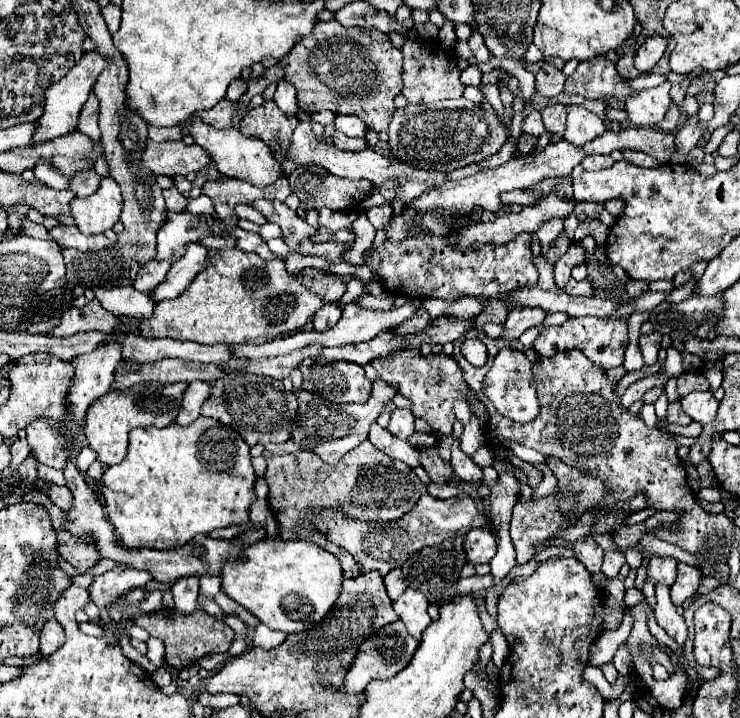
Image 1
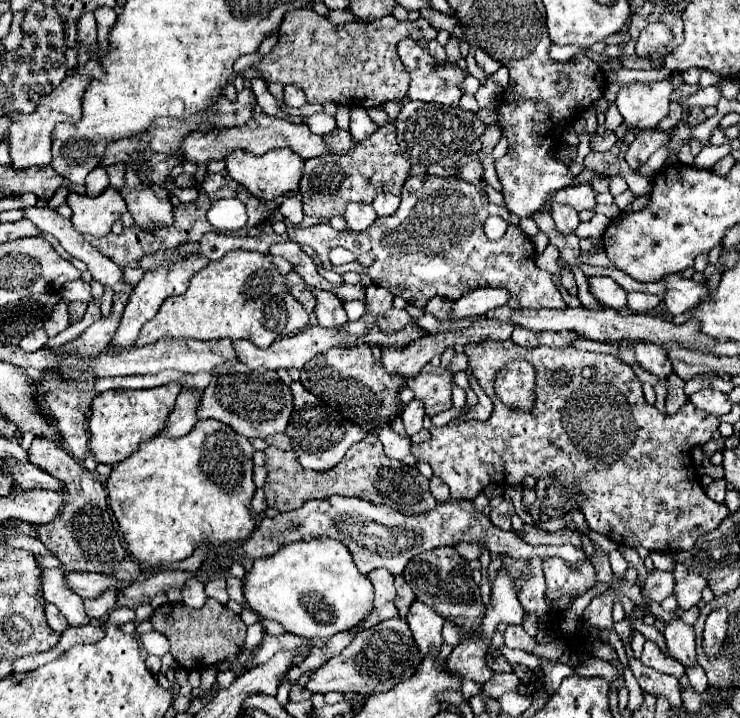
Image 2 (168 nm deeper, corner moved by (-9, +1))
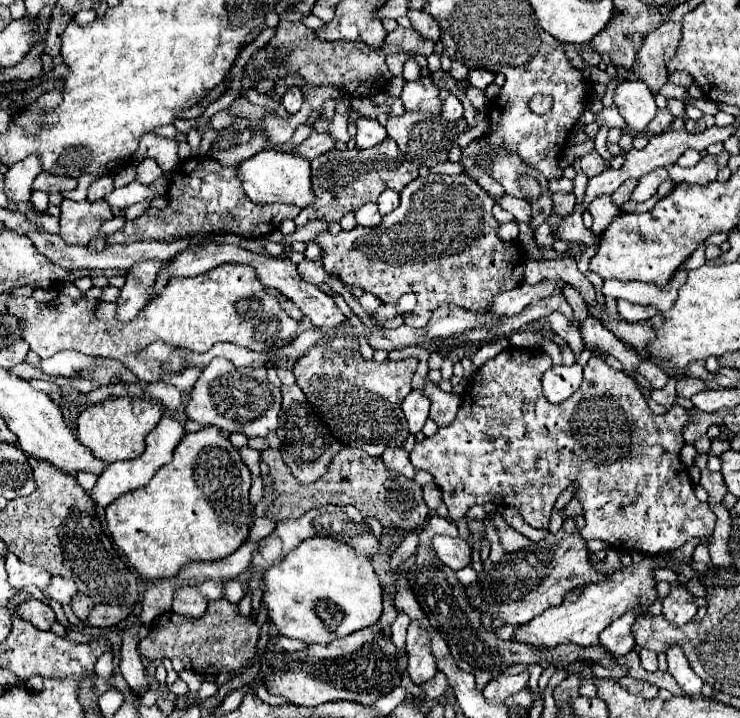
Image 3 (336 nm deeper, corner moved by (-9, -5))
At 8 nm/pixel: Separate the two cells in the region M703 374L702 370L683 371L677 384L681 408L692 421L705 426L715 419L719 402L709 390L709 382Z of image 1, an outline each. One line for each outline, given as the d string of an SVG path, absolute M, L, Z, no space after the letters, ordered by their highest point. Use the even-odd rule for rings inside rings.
M702 370L683 371L677 378L680 397L688 395L692 391L708 391L710 389L709 382L703 374Z
M710 390L692 391L688 395L680 397L680 405L692 421L705 426L715 419L719 402Z

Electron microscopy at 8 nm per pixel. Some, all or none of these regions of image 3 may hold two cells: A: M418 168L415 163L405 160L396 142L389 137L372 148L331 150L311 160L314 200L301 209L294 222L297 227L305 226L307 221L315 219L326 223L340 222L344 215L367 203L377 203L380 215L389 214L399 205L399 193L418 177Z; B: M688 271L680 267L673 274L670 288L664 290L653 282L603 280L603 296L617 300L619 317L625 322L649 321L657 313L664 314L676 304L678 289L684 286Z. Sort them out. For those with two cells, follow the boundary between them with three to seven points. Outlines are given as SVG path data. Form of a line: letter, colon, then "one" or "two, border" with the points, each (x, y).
A: two, border (398, 193), (393, 189), (386, 188), (376, 199), (377, 202)
B: two, border (616, 299), (625, 299), (632, 304), (651, 305), (657, 312)

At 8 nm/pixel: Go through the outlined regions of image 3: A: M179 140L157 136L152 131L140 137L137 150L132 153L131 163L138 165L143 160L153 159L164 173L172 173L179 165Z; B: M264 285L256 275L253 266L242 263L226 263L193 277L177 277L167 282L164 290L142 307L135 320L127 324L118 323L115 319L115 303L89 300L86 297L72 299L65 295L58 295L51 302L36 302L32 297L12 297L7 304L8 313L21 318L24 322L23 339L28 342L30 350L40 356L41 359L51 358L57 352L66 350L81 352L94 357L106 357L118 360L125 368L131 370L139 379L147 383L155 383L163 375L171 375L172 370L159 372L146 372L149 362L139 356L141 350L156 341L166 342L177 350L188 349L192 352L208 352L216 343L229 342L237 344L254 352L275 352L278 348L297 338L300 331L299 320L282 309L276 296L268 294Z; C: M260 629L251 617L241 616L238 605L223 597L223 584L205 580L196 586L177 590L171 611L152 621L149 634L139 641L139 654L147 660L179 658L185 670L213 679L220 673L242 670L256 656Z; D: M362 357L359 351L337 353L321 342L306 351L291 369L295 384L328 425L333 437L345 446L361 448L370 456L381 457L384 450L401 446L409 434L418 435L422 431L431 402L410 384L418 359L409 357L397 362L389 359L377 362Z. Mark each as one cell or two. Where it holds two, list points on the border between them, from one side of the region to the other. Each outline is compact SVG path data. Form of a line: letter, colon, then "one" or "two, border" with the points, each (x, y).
A: one
B: one
C: two, border (222, 597), (212, 600), (207, 605), (203, 614), (197, 618), (170, 611)
D: two, border (412, 388), (400, 404), (410, 433)

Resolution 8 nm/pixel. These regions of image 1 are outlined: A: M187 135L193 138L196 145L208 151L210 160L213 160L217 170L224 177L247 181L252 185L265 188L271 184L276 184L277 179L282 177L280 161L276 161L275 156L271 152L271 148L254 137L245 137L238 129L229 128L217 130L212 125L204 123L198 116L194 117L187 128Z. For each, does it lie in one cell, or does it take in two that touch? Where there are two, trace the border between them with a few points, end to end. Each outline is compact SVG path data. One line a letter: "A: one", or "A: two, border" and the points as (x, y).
A: one

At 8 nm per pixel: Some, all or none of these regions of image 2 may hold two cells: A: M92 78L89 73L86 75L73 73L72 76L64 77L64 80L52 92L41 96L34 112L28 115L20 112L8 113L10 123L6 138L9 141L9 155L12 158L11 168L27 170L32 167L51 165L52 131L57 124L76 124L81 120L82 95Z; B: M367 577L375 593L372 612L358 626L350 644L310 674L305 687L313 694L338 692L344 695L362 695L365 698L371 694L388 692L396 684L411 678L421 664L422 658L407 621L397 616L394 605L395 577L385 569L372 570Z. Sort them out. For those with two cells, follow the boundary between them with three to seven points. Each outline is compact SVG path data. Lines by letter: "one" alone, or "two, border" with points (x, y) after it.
A: one
B: two, border (396, 615), (377, 623), (358, 630)

